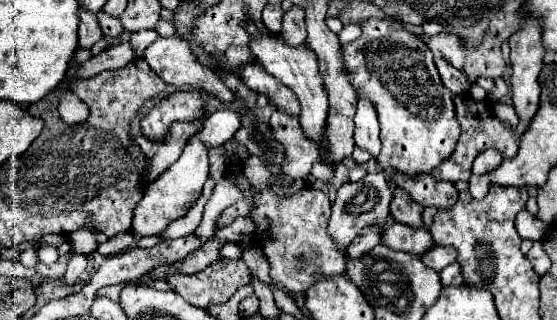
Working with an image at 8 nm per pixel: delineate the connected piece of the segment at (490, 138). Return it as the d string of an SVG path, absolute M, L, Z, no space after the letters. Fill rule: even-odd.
M455 96L455 108L457 108L457 118L461 122L461 136L459 136L455 152L431 172L437 180L451 180L451 182L469 180L473 160L477 158L479 152L483 152L487 148L497 148L503 154L503 158L517 156L519 142L513 138L513 134L497 118L493 118L489 104L475 102L471 96Z

